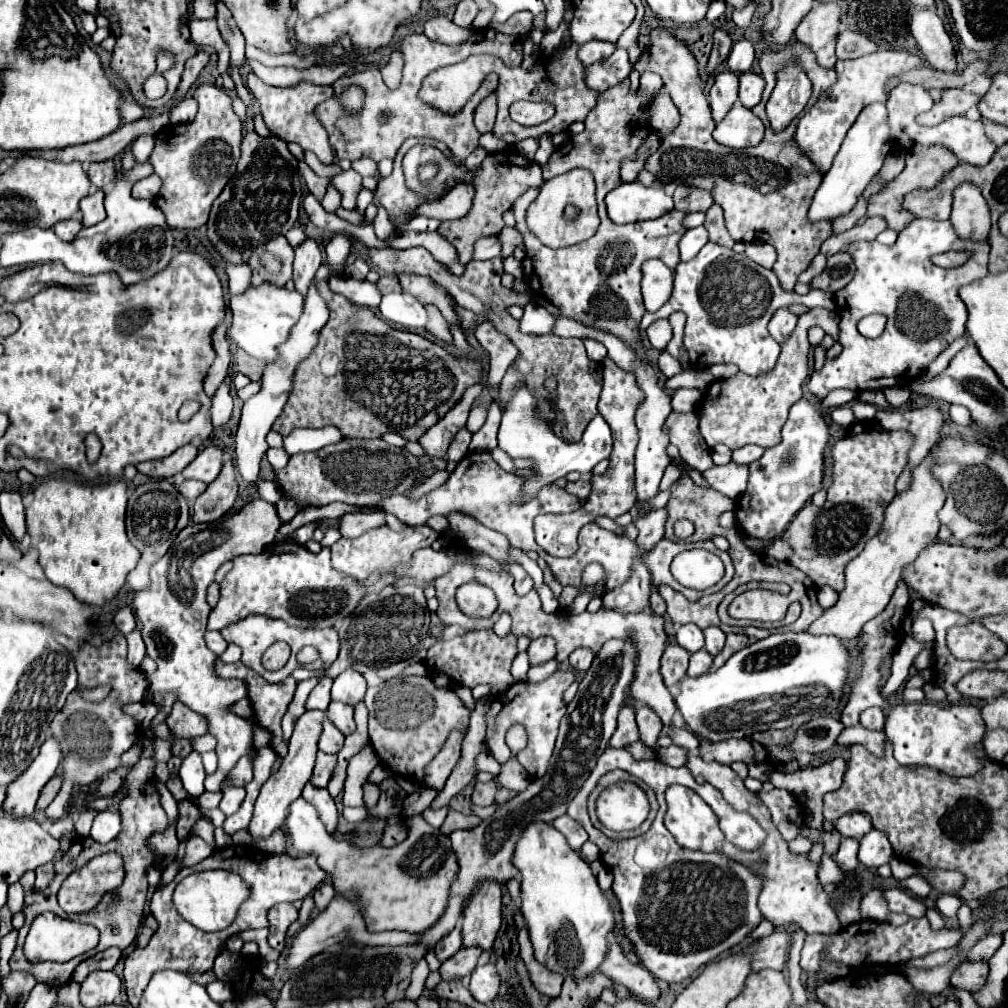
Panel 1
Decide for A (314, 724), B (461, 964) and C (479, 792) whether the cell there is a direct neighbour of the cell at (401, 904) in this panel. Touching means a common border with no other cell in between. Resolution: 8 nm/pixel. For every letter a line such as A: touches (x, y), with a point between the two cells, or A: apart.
A: touches (289, 809)
B: apart
C: apart

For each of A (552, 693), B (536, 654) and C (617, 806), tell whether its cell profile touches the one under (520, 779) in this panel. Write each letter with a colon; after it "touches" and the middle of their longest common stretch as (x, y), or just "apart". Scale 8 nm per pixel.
A: touches (523, 766)
B: apart
C: apart

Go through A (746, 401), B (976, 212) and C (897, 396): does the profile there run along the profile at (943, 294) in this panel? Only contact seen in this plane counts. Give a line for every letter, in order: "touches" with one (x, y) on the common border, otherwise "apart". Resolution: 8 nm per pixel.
A: touches (838, 325)
B: touches (963, 239)
C: touches (895, 385)

